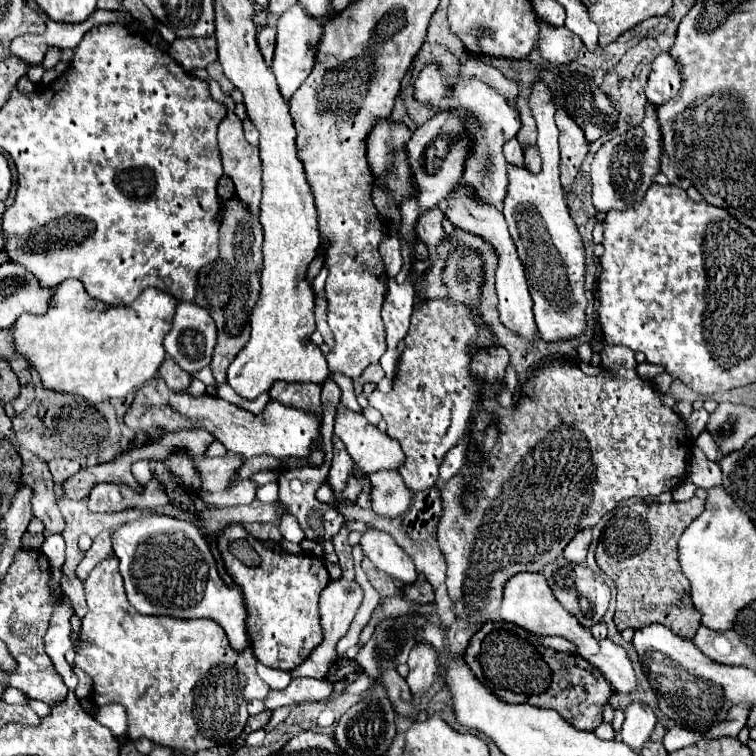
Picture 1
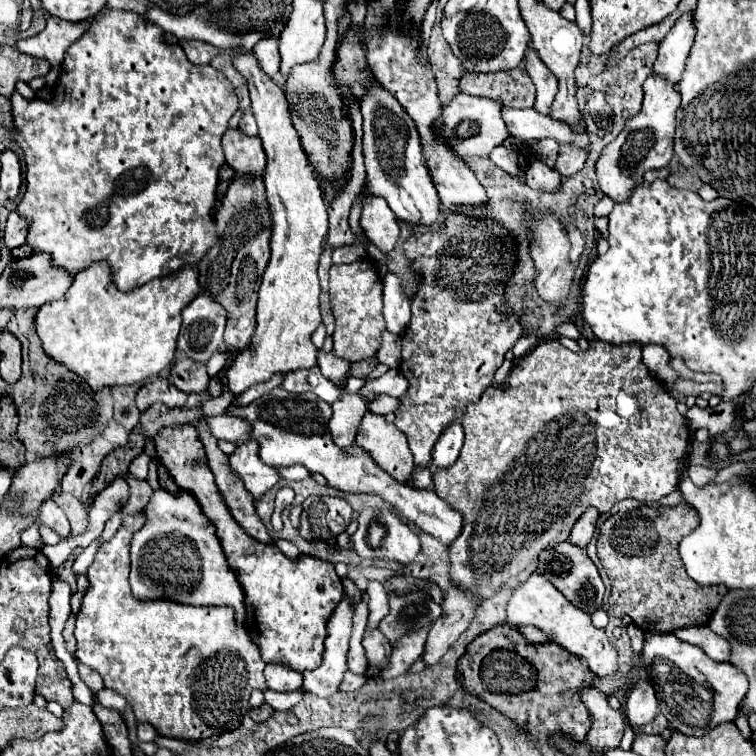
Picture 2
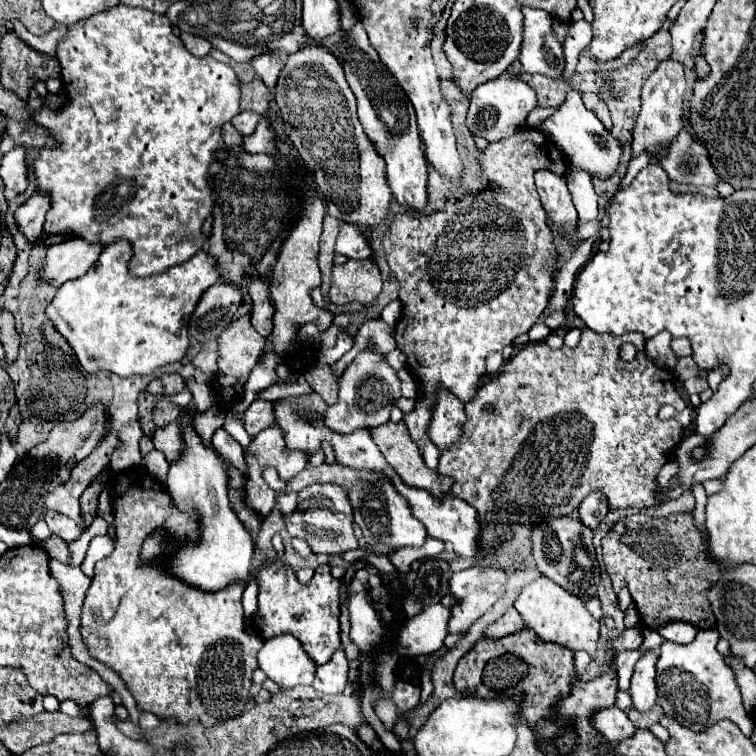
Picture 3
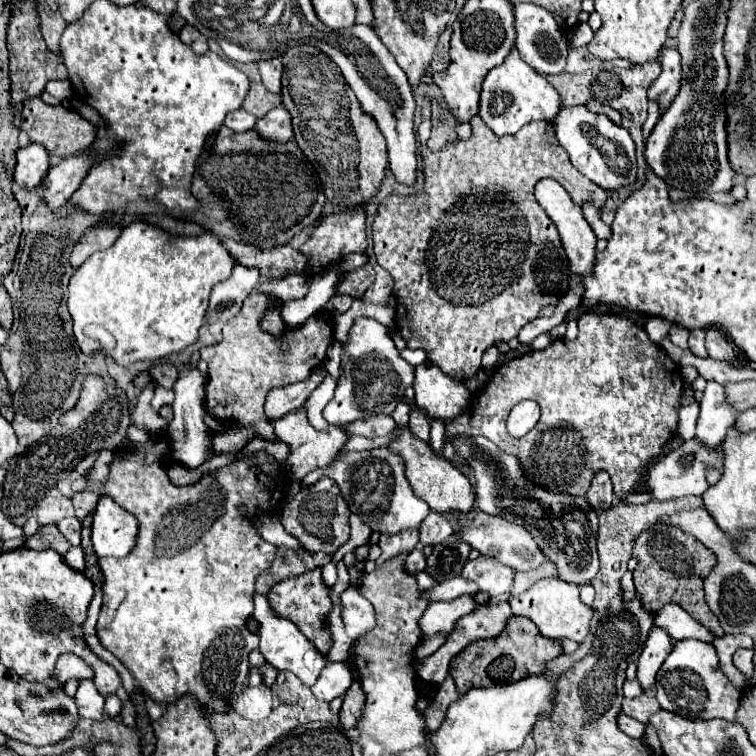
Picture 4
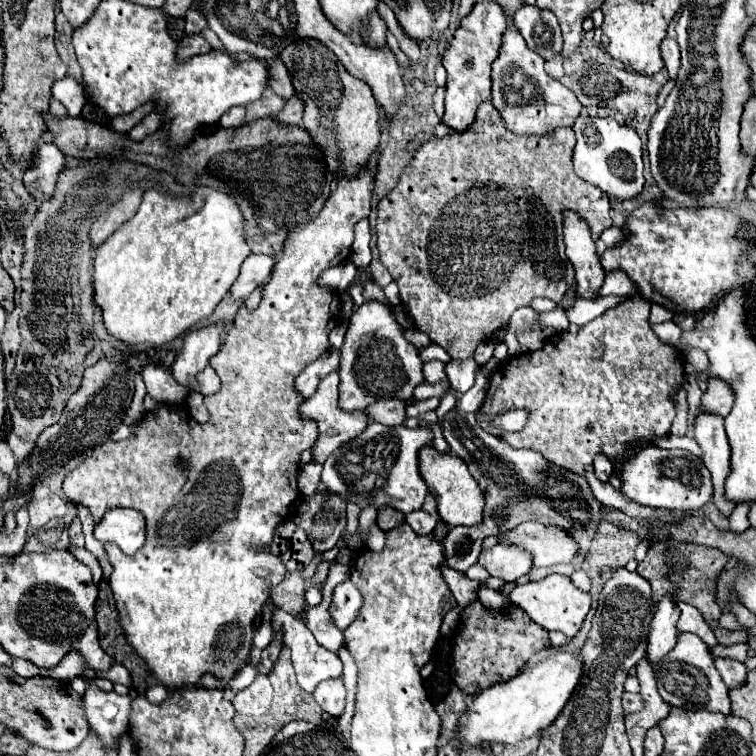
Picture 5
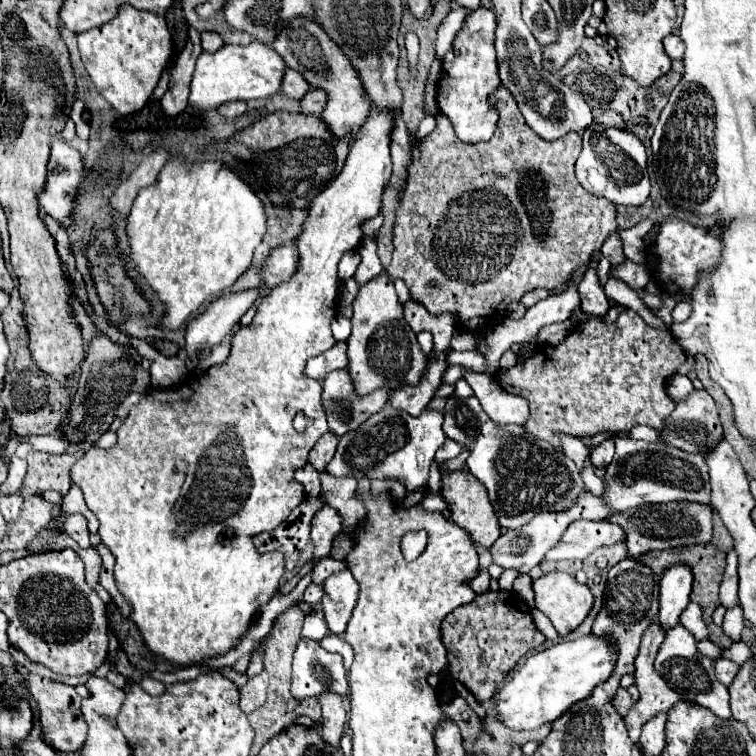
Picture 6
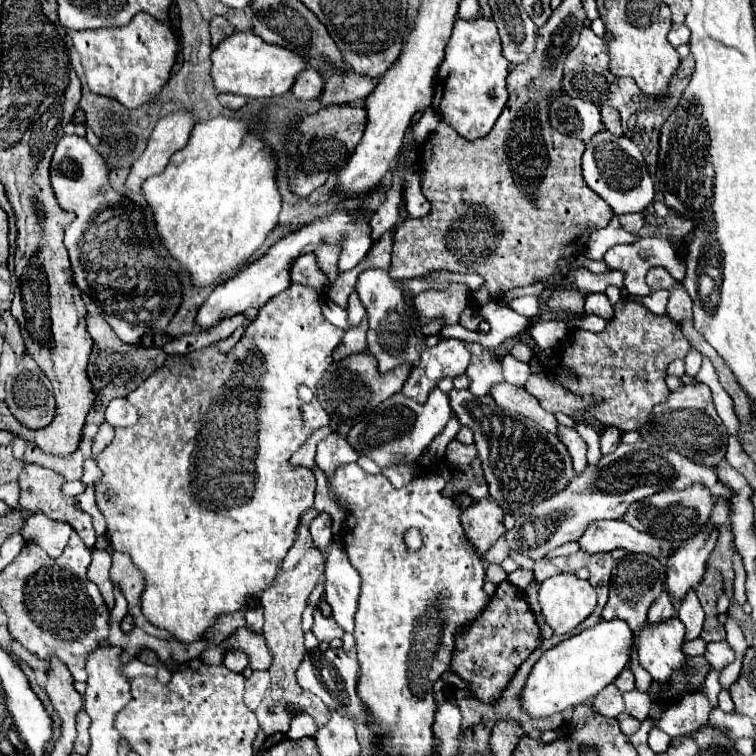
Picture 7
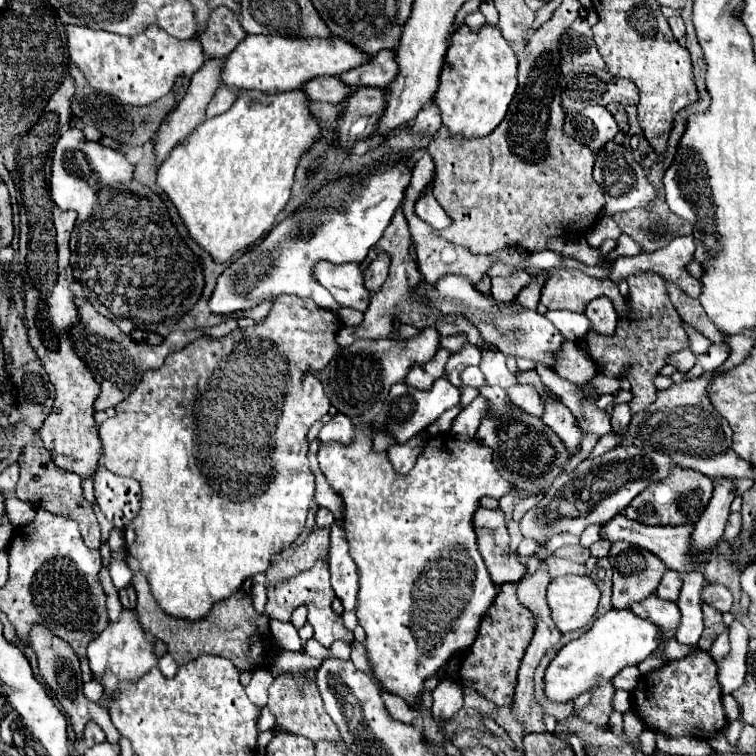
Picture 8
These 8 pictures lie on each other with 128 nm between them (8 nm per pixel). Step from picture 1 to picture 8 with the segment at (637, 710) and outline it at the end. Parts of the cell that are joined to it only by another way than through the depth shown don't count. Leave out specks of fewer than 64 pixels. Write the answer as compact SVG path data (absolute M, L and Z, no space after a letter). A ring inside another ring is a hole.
M720 478L714 486L714 494L710 498L710 504L706 506L704 514L696 522L694 534L692 534L692 546L698 550L710 550L718 544L718 540L724 534L724 526L730 514L730 504L736 496L736 486L730 478Z

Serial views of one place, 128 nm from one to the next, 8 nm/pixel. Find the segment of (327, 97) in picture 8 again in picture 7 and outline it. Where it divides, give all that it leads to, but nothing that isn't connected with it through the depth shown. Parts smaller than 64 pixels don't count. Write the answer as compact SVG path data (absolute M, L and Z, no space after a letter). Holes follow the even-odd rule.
M310 68L300 72L292 92L298 100L316 100L318 96L322 96L322 86L324 86L324 78L314 68Z

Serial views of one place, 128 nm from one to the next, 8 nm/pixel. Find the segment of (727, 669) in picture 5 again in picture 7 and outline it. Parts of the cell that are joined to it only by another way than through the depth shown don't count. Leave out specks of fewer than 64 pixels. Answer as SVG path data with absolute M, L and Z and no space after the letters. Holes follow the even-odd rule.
M710 670L706 678L706 692L688 694L680 700L680 704L666 706L656 726L670 736L690 736L690 732L696 732L708 724L708 714L716 708L720 690L718 670Z

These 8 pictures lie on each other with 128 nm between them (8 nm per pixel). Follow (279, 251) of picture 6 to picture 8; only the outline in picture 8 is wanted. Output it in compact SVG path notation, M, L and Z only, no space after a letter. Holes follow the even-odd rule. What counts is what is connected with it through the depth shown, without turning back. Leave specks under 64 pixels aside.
M318 262L314 268L314 276L322 286L330 290L340 306L350 306L364 312L370 304L372 292L364 286L364 268L360 262Z

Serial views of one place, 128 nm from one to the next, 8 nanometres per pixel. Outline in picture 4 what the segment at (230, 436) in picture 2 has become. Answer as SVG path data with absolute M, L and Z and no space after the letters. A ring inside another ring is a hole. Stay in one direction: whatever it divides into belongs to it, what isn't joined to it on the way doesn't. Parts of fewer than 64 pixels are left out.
M318 368L316 372L310 374L310 378L302 380L302 382L294 382L294 384L270 390L270 394L266 398L266 408L264 408L266 416L278 420L278 418L286 416L288 412L298 410L308 400L310 392L324 380L324 376L326 376L326 372L322 368Z

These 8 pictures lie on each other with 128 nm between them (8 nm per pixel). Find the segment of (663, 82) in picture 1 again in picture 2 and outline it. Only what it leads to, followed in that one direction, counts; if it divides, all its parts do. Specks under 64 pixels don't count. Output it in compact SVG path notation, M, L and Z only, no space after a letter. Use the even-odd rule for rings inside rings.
M686 10L660 42L658 58L654 62L654 74L664 76L670 82L680 82L684 62L694 44L694 10Z

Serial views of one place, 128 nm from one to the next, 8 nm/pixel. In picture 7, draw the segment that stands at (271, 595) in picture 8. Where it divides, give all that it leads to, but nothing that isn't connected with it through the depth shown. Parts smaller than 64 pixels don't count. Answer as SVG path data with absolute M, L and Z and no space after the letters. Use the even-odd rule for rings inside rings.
M316 608L316 610L314 610L312 634L314 634L320 642L330 642L330 640L334 640L334 638L342 638L342 636L344 636L344 630L334 622L334 618L322 616L320 608Z

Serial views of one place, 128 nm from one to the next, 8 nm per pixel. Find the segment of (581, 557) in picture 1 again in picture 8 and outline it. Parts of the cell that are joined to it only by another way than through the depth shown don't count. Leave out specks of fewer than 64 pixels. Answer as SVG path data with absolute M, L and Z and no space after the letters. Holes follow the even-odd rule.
M628 402L616 404L614 410L612 410L612 428L614 428L616 432L618 432L618 430L620 430L620 432L626 432L626 426L628 426L630 418L632 418L632 412L630 412Z

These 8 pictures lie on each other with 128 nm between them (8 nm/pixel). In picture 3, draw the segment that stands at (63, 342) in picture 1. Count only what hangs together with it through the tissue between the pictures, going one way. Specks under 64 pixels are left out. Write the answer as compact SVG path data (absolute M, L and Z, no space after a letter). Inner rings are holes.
M112 242L82 278L62 284L56 298L46 308L48 318L70 342L82 368L88 372L102 370L128 378L180 362L190 344L190 316L204 290L220 280L218 262L206 250L198 250L190 260L146 278L128 274L132 254L130 242Z

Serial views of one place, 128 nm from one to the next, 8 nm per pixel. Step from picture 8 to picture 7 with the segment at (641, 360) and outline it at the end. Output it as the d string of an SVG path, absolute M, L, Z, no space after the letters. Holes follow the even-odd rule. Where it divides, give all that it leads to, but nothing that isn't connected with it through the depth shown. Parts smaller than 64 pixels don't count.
M626 294L618 300L616 316L602 332L574 330L568 334L560 358L564 366L576 372L576 380L556 374L550 378L530 376L526 390L552 414L564 412L572 420L580 416L596 418L602 426L618 426L622 432L638 430L640 422L646 422L650 410L670 394L664 382L666 366L676 358L684 358L690 348L678 322L670 320L668 314L658 316L646 310L646 306L632 302Z

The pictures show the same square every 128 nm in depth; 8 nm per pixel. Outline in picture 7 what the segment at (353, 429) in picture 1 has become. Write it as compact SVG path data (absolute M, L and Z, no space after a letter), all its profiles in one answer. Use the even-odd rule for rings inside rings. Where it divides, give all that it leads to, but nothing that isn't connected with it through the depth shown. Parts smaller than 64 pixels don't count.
M478 500L474 506L468 506L462 516L462 528L470 542L476 546L480 558L486 550L504 534L504 510L494 500Z

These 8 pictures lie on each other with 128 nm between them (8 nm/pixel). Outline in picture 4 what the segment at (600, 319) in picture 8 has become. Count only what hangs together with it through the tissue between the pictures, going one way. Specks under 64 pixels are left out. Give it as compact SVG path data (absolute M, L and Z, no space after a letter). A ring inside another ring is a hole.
M544 178L536 184L536 200L546 210L546 214L554 220L554 224L560 232L562 246L564 246L566 256L570 260L570 270L578 276L590 274L590 270L594 270L594 258L596 258L596 234L590 228L590 224L586 222L582 208L578 204L574 204L572 198L566 194L566 190L552 178Z

